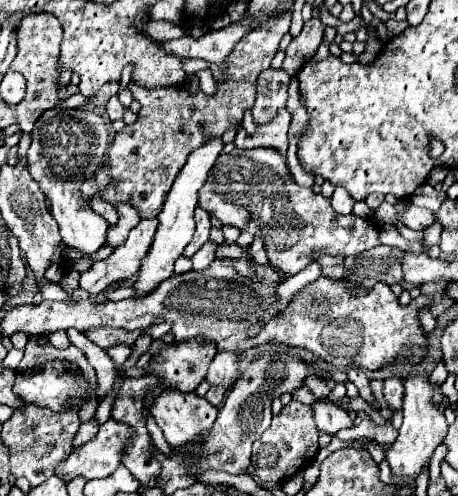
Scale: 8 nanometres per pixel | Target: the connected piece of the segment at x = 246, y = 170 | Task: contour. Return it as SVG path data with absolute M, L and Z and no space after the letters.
M233 148L231 154L221 154L215 166L211 168L205 186L199 190L199 206L205 212L217 216L223 224L235 226L239 230L251 232L255 238L261 238L269 260L285 274L301 272L311 264L311 260L317 260L325 252L331 256L337 254L353 256L381 244L379 228L371 220L363 220L355 214L347 214L347 216L337 214L331 208L329 198L325 198L323 194L315 194L311 188L299 186L289 172L287 158L279 154L279 150L271 150L271 148L251 148L251 150Z

